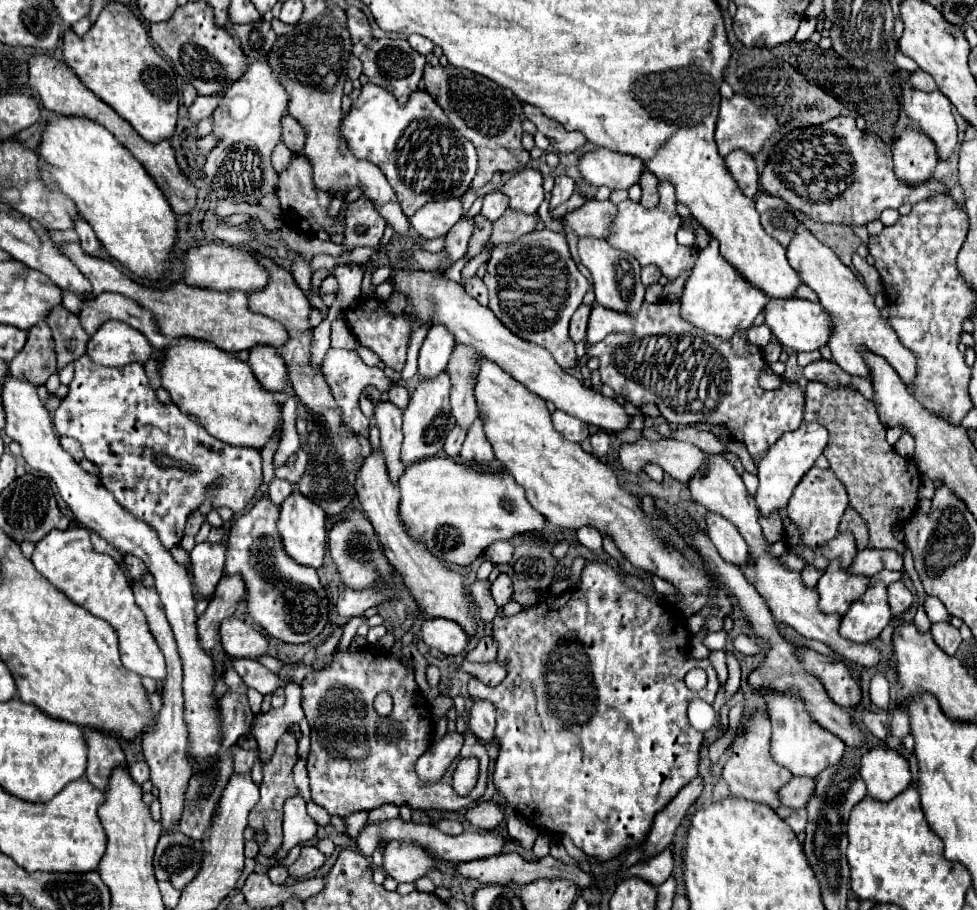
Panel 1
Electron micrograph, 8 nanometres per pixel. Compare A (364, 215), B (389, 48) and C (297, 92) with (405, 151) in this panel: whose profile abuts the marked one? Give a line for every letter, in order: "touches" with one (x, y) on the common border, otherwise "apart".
A: apart
B: touches (392, 93)
C: touches (375, 165)

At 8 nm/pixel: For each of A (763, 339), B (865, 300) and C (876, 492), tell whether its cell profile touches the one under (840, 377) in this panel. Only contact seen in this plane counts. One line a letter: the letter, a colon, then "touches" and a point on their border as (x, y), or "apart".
A: apart
B: touches (841, 367)
C: touches (828, 385)

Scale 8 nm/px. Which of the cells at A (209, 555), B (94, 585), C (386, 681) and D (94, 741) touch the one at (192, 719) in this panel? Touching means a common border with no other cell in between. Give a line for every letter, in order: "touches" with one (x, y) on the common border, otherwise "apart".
A: touches (192, 582)
B: touches (83, 526)
C: apart
D: apart

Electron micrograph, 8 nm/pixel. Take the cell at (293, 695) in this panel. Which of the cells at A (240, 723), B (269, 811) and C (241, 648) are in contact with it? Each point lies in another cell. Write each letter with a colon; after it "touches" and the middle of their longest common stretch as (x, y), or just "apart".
A: touches (252, 724)
B: touches (275, 746)
C: apart

